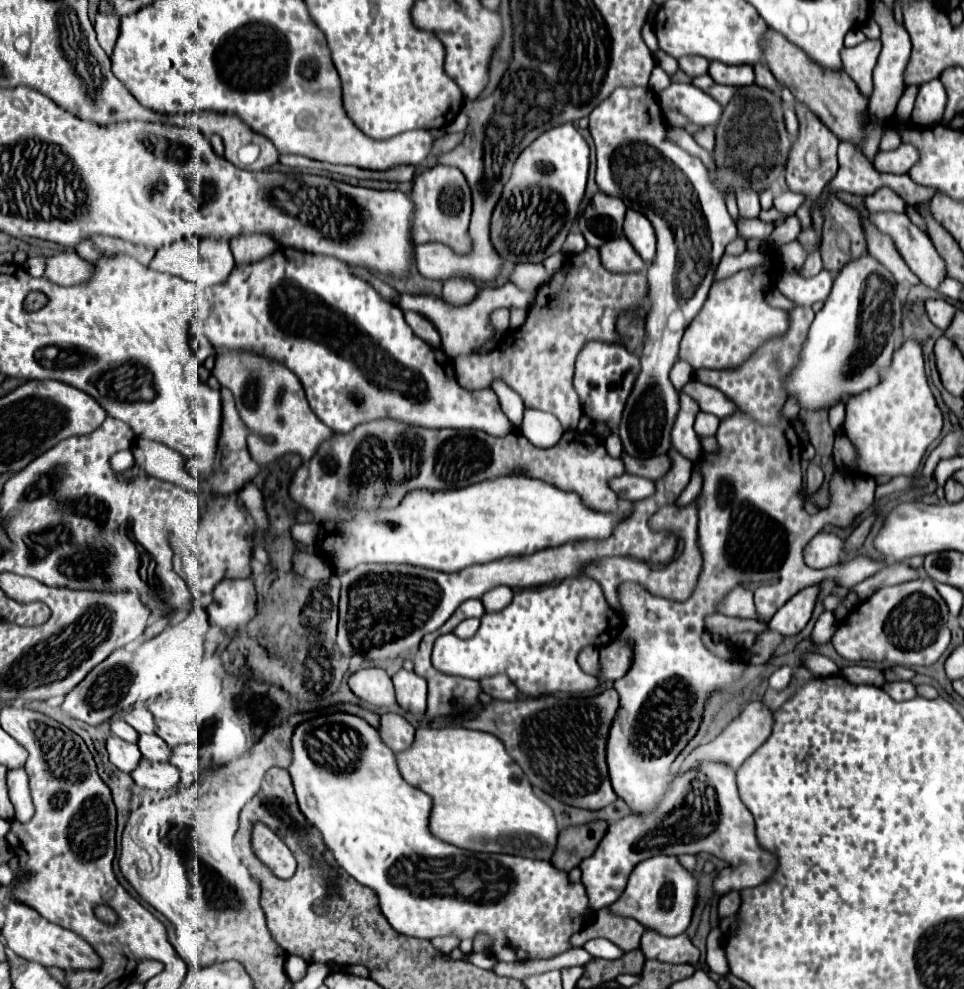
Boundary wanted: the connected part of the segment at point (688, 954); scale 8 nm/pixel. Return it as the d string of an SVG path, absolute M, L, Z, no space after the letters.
M646 930L642 936L642 952L646 958L656 958L670 964L696 964L700 958L698 948L690 942L688 934L680 936L660 936L654 930Z

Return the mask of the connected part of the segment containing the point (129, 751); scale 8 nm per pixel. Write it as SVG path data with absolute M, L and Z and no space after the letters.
M110 736L108 742L106 742L106 748L110 748L110 762L120 768L122 772L134 772L136 770L136 764L140 764L140 750L136 744L130 744L130 742L124 742L116 736Z

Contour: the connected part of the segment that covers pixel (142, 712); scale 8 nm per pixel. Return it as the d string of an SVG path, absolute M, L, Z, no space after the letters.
M144 706L130 710L130 712L124 716L124 720L126 720L132 728L136 728L140 734L156 734L156 720L154 720L154 716L152 716Z

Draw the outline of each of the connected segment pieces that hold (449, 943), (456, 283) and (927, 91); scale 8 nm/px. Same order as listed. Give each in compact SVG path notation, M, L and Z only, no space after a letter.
M434 938L432 944L436 946L436 950L440 950L442 954L448 956L448 954L460 944L460 940L456 940L456 938L454 938L454 940L452 940L452 938Z
M452 278L444 282L444 292L442 298L444 302L448 302L450 306L466 306L468 302L472 302L478 294L478 288L472 280L468 278Z
M930 80L920 84L920 92L916 98L916 106L912 112L912 122L920 126L936 126L942 118L944 106L946 106L946 92L940 80Z

